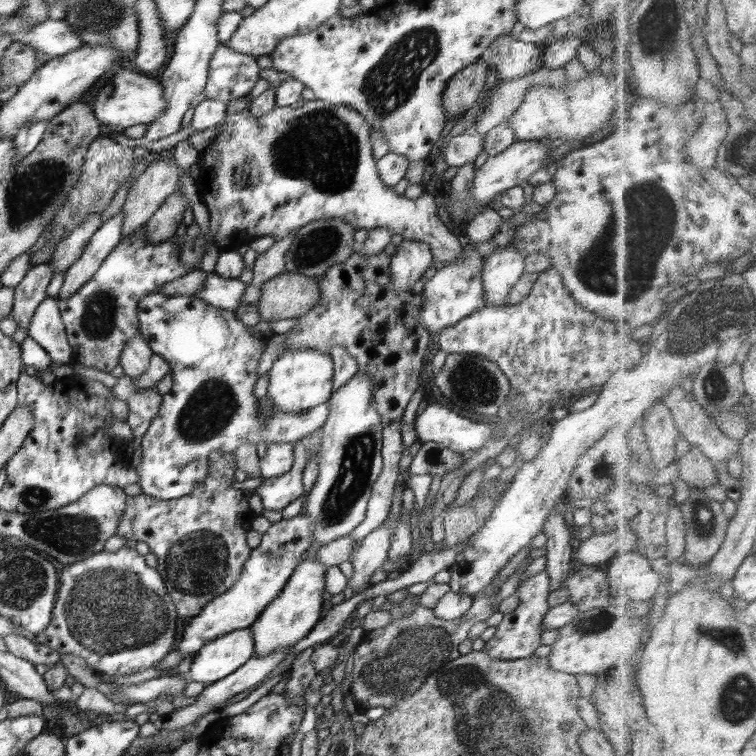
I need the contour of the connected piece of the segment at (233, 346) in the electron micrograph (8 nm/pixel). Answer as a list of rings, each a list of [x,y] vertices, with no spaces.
[[[155,293],[144,297],[144,299],[138,302],[138,313],[137,318],[139,322],[139,330],[142,339],[146,340],[148,346],[152,350],[153,354],[160,355],[168,364],[172,370],[172,388],[168,394],[162,396],[162,404],[160,404],[160,409],[158,409],[158,415],[156,419],[152,421],[152,424],[148,427],[148,430],[140,437],[137,442],[142,447],[142,461],[138,465],[137,473],[139,476],[137,484],[140,485],[142,492],[147,494],[150,499],[158,500],[172,500],[181,496],[186,496],[190,494],[205,478],[209,473],[209,454],[212,451],[223,451],[224,454],[233,454],[235,450],[244,443],[248,444],[282,444],[283,442],[295,443],[297,440],[302,440],[304,437],[310,436],[316,432],[320,432],[321,426],[326,423],[330,409],[328,409],[328,403],[320,404],[315,408],[306,410],[300,413],[294,414],[282,414],[280,412],[274,412],[273,416],[268,418],[268,422],[260,422],[260,410],[258,410],[258,398],[254,396],[254,386],[256,386],[256,381],[258,379],[256,375],[256,370],[258,370],[258,362],[260,362],[260,357],[265,351],[264,343],[268,342],[267,338],[256,338],[248,332],[248,326],[236,318],[234,311],[222,310],[222,308],[216,308],[212,304],[206,304],[198,298],[193,296],[166,296],[166,294]]]

